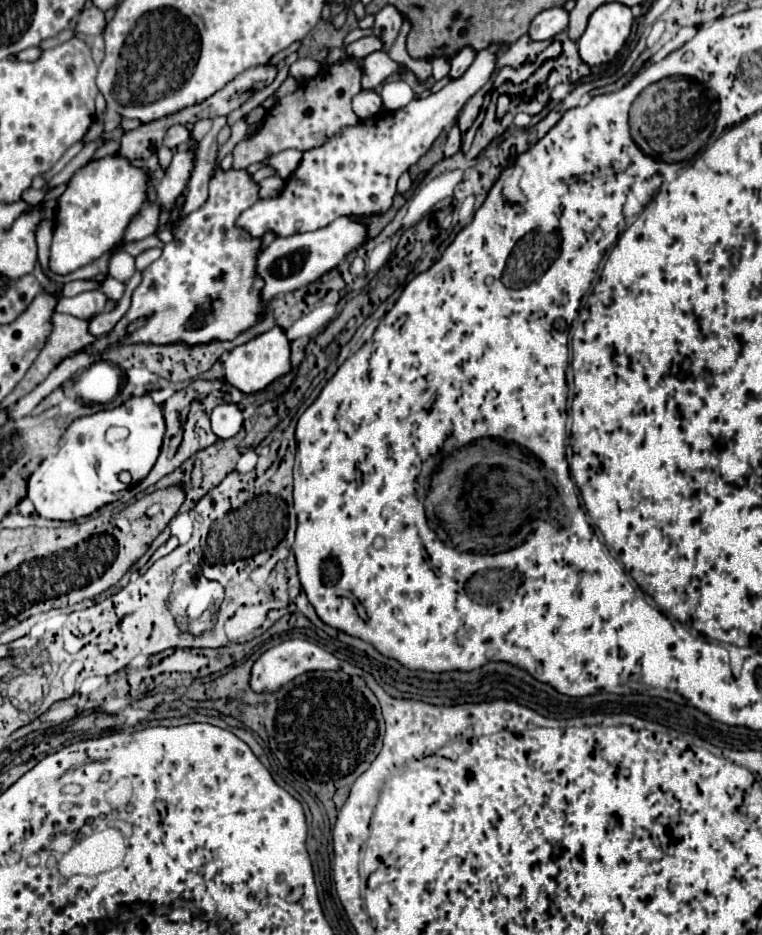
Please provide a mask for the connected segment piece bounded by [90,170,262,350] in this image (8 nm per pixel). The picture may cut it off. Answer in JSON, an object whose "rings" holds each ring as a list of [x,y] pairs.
{"rings":[[[218,170],[210,180],[206,204],[184,218],[174,232],[174,240],[164,246],[162,256],[142,272],[142,282],[132,294],[132,306],[126,316],[112,332],[98,336],[90,348],[104,350],[106,346],[116,344],[124,338],[126,326],[140,316],[148,316],[148,322],[132,332],[126,342],[186,342],[194,346],[210,340],[232,340],[254,326],[262,312],[258,296],[262,280],[254,274],[260,240],[250,238],[244,230],[236,228],[236,220],[240,212],[250,208],[256,200],[258,184],[250,180],[250,174],[244,170]]]}

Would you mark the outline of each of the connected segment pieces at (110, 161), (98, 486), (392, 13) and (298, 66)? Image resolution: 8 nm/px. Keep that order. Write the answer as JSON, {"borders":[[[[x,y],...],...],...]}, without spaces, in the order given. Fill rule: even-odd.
{"borders":[[[[106,156],[98,162],[90,162],[84,168],[80,168],[68,182],[66,192],[58,198],[58,216],[54,218],[54,238],[52,238],[52,250],[50,250],[50,270],[56,274],[68,274],[74,272],[94,260],[98,260],[102,254],[112,250],[130,218],[142,208],[146,200],[146,170],[130,166],[130,162],[122,156]]],[[[150,394],[130,398],[112,410],[100,410],[92,416],[78,418],[64,432],[58,452],[48,456],[30,476],[28,498],[42,518],[78,520],[82,516],[90,516],[98,508],[114,502],[122,490],[148,476],[160,454],[164,434],[166,424],[162,408],[150,398]],[[112,426],[128,428],[128,438],[108,444],[104,436]]],[[[384,6],[378,14],[376,14],[376,22],[374,22],[374,34],[380,36],[386,44],[384,50],[390,48],[390,44],[394,42],[394,38],[398,36],[400,24],[402,24],[402,14],[394,8],[394,6]]],[[[304,58],[304,60],[296,60],[296,62],[290,66],[288,76],[292,76],[292,78],[298,78],[298,76],[302,76],[302,78],[312,78],[318,70],[320,70],[320,64],[318,64],[316,60]]]]}

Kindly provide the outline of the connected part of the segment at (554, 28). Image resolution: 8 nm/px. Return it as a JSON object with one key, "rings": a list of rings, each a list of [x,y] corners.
{"rings":[[[550,8],[546,12],[540,12],[532,20],[528,36],[534,42],[542,42],[542,40],[548,40],[548,38],[556,36],[558,32],[562,32],[566,28],[566,24],[568,24],[568,12],[562,8]]]}

